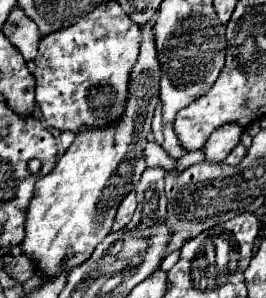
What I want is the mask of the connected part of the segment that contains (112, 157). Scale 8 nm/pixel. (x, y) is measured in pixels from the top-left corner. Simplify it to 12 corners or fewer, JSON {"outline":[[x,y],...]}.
{"outline":[[153,25],[123,115],[81,127],[37,181],[23,253],[89,259],[147,167],[161,67]]}

